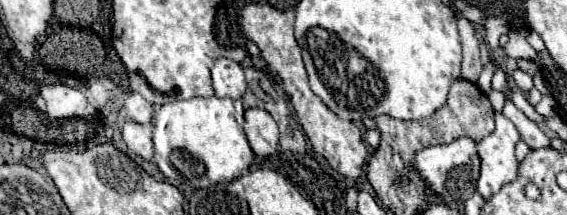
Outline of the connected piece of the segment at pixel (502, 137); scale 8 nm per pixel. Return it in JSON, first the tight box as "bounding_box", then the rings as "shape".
{"bounding_box":[477,113,519,199],"shape":[[[495,113],[495,125],[495,131],[477,143],[481,157],[481,177],[477,181],[477,191],[485,199],[495,195],[505,183],[513,181],[519,169],[515,159],[519,133],[515,125],[503,113]]]}

